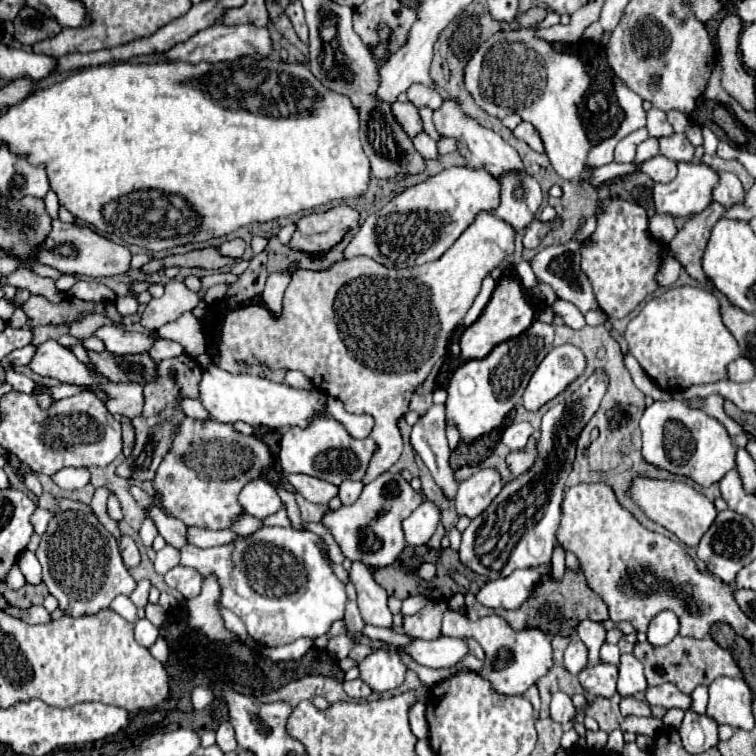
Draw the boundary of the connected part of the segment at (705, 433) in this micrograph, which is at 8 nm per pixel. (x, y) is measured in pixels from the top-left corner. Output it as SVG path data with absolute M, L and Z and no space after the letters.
M671 398L653 402L641 416L643 458L645 462L677 476L687 476L695 484L707 488L717 484L731 468L735 468L735 444L725 426L707 416L703 410L687 406L683 400Z

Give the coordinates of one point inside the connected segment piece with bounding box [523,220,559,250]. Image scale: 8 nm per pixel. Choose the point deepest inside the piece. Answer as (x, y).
(536, 229)

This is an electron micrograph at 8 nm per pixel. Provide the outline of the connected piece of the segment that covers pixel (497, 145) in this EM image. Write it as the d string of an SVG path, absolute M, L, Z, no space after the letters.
M445 98L441 108L437 108L433 112L433 122L435 122L435 128L437 128L439 134L449 136L457 142L457 152L465 158L469 168L483 168L485 172L489 172L493 176L501 176L501 174L511 172L511 170L523 170L523 162L521 162L517 150L511 148L499 134L495 134L493 130L481 126L475 118L467 116L461 110L457 100Z

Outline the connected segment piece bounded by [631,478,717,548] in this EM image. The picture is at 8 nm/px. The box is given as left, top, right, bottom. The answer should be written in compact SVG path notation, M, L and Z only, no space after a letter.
M635 478L631 486L631 498L641 506L641 510L657 524L673 532L681 542L687 546L697 546L701 536L709 530L713 524L717 510L709 498L695 492L685 482L673 482L673 480L649 480L649 478Z

